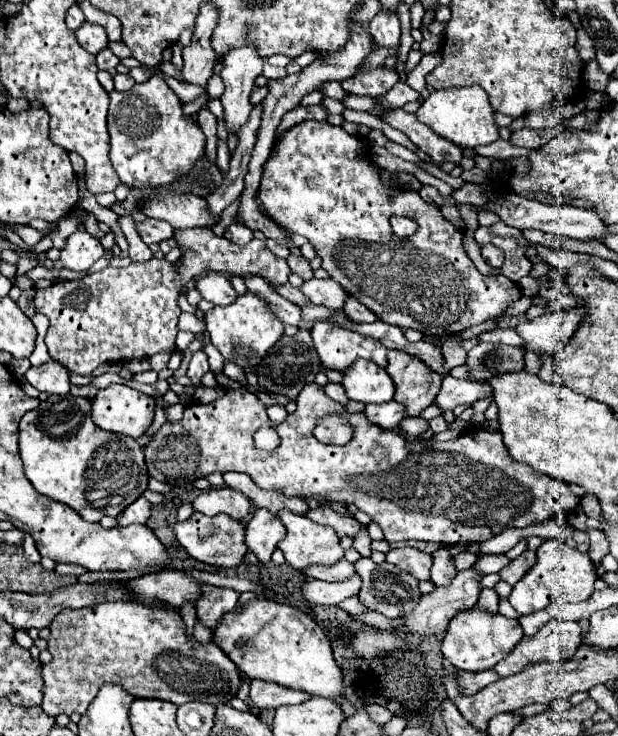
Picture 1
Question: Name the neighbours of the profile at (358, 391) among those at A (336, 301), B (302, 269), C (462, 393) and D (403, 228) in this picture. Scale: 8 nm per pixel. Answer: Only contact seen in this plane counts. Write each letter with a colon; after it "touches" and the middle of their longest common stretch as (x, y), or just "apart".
A: apart
B: apart
C: apart
D: apart

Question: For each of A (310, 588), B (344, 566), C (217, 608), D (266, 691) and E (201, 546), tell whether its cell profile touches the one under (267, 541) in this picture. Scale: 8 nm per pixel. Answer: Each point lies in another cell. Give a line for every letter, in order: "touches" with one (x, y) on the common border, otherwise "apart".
A: apart
B: apart
C: apart
D: apart
E: touches (244, 536)

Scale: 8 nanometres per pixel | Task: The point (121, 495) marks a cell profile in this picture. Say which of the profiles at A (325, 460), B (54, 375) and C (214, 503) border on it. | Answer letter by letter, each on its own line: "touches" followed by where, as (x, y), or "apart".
A: touches (144, 463)
B: touches (58, 394)
C: apart

